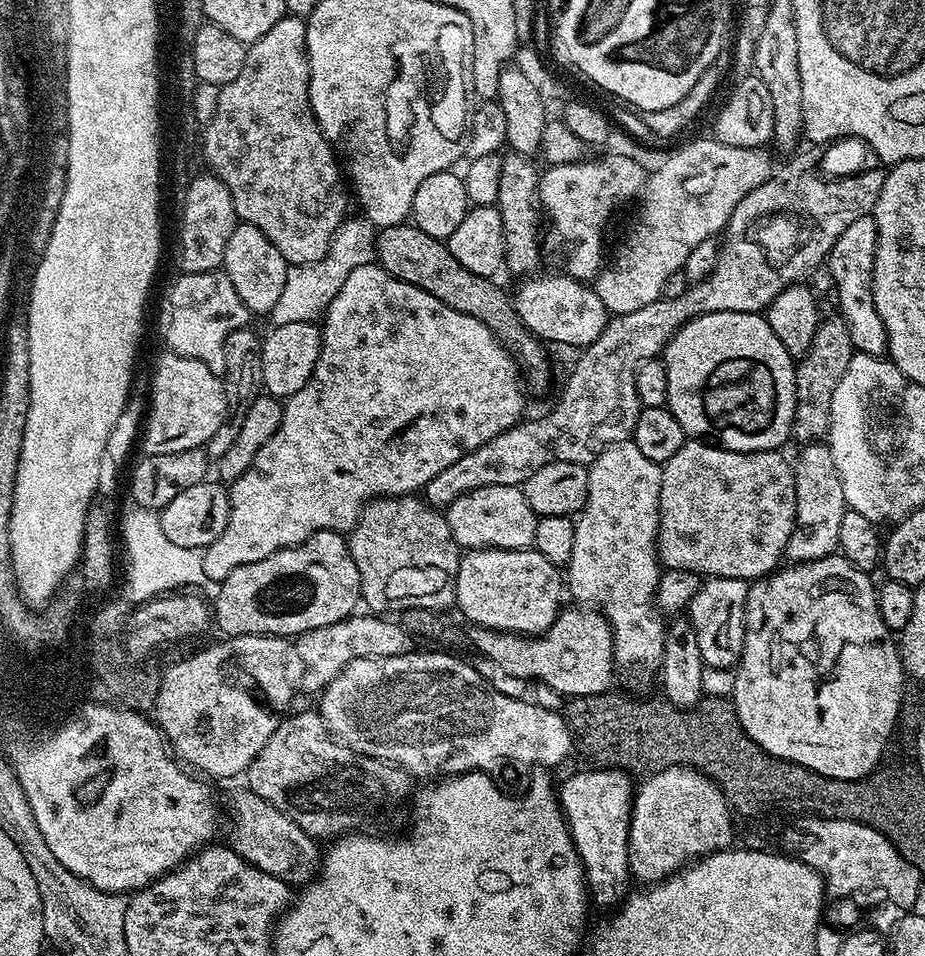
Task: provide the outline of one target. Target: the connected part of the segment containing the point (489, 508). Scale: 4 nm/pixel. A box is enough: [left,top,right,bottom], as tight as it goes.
[446,486,536,550]

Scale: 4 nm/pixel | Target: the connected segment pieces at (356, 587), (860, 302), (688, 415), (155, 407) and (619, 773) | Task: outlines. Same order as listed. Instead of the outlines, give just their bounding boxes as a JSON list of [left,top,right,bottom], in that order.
[[214,532,361,638],[826,216,888,357],[662,312,796,452],[142,354,230,456],[558,766,634,910]]

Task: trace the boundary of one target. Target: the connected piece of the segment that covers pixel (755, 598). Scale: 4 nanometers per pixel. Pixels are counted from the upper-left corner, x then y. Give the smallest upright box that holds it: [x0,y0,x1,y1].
[730,554,906,780]

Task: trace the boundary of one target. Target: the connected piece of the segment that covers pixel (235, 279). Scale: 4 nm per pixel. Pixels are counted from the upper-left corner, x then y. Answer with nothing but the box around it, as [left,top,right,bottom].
[222,223,290,314]

